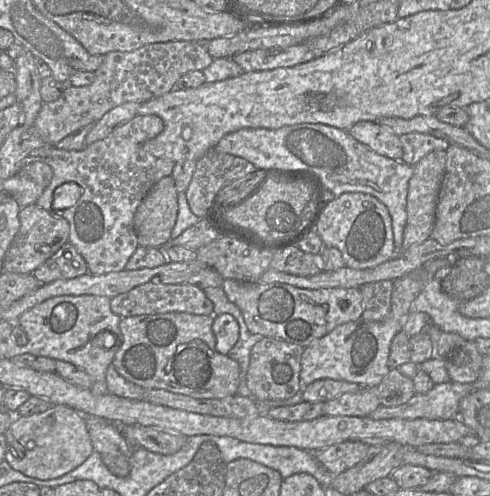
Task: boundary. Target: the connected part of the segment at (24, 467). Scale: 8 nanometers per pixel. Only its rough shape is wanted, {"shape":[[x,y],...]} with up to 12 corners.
{"shape":[[66,405],[14,416],[5,460],[58,478],[94,451],[85,415]]}

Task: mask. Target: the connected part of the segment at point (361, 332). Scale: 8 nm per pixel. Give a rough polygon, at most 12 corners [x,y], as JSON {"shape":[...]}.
{"shape":[[394,281],[391,313],[334,328],[304,348],[300,390],[320,379],[375,388],[428,283]]}

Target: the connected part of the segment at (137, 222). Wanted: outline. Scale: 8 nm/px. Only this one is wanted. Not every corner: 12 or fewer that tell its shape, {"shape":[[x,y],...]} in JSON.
{"shape":[[171,175],[157,181],[134,214],[141,246],[171,239],[178,192]]}

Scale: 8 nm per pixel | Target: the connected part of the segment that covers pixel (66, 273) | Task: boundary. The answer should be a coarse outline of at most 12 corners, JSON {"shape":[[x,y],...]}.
{"shape":[[67,242],[32,274],[40,284],[88,273]]}

